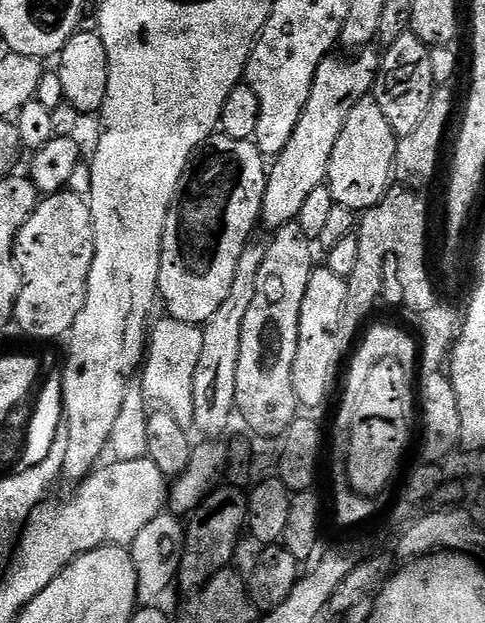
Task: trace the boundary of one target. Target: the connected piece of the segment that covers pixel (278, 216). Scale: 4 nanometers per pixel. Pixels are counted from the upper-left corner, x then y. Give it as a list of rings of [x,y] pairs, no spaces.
[[[375,49],[361,50],[355,56],[329,56],[318,68],[314,76],[314,84],[310,88],[310,100],[306,100],[306,108],[302,112],[302,120],[298,120],[298,128],[294,128],[294,136],[290,136],[290,144],[275,155],[273,164],[268,170],[268,183],[260,209],[260,222],[275,232],[286,224],[297,221],[302,212],[302,204],[310,197],[314,188],[325,185],[328,181],[328,161],[334,152],[334,144],[338,144],[338,136],[342,136],[342,128],[350,116],[350,112],[373,89],[377,71],[382,61]]]

